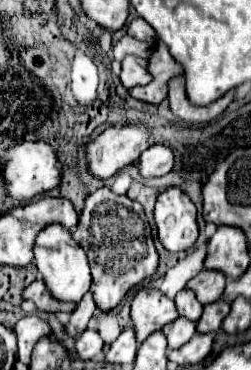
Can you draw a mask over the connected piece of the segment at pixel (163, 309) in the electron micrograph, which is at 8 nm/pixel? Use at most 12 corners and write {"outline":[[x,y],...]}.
{"outline":[[143,287],[131,303],[139,343],[175,321],[175,303]]}

